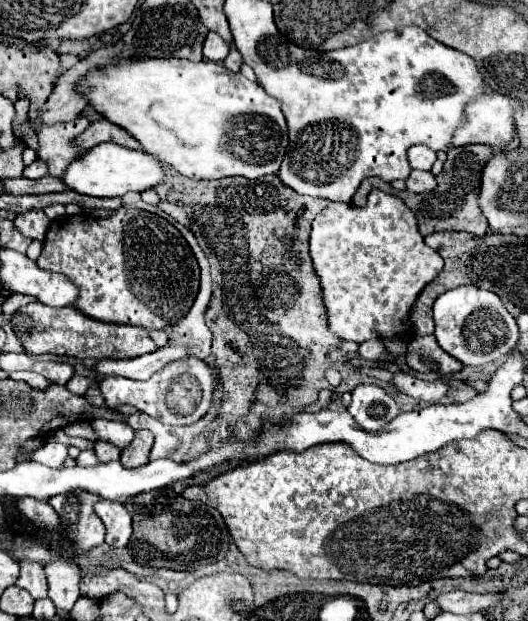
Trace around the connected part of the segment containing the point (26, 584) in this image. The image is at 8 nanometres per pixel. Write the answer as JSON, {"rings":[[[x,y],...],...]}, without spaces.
{"rings":[[[21,559],[21,575],[17,585],[27,589],[35,599],[47,597],[47,577],[43,573],[43,565],[31,559]]]}

